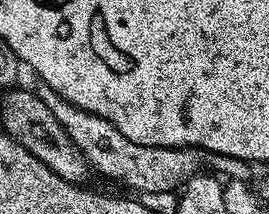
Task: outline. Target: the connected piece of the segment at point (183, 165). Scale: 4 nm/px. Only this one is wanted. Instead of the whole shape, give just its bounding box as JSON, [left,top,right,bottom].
[33,79,252,192]

